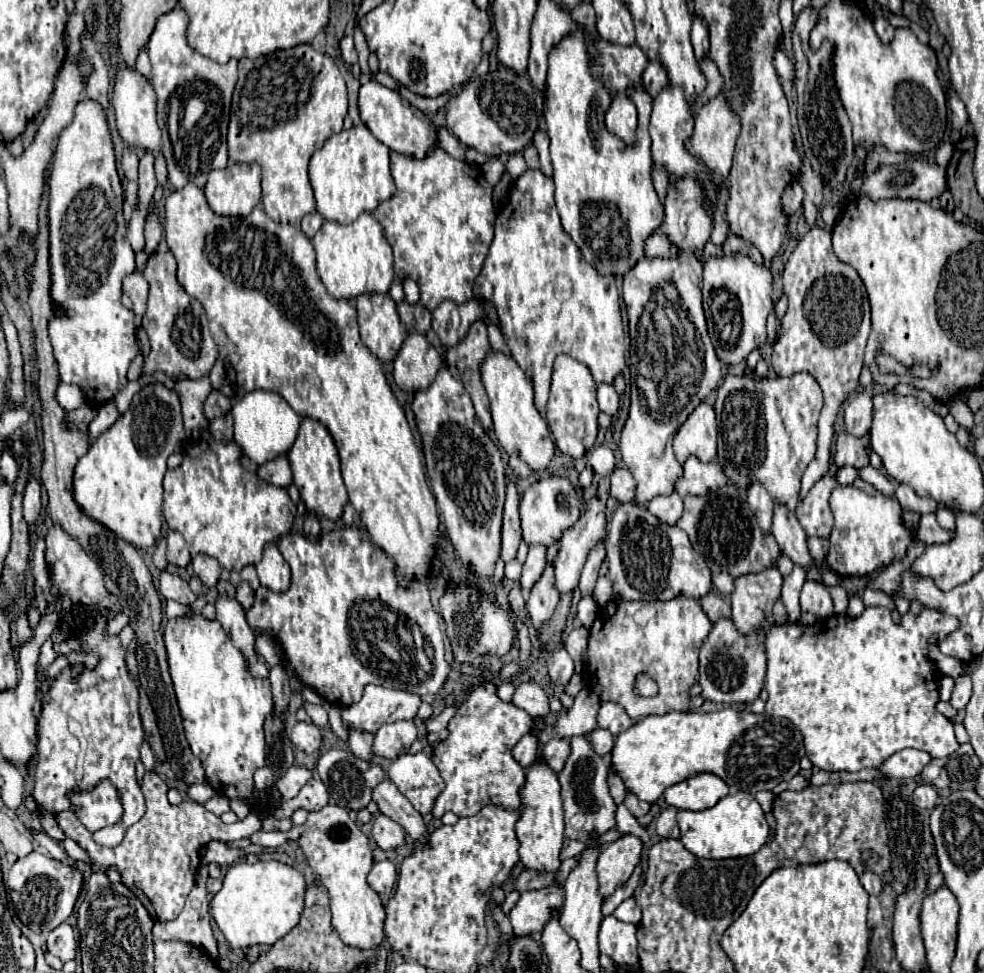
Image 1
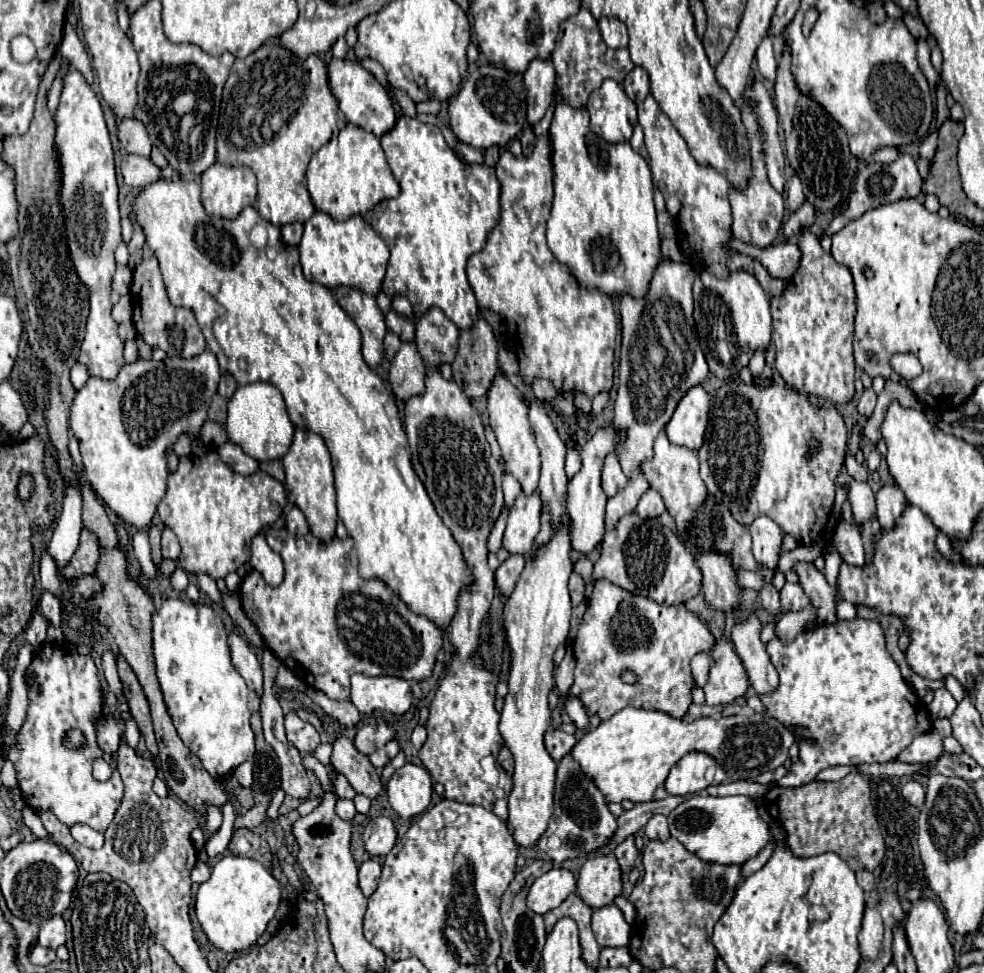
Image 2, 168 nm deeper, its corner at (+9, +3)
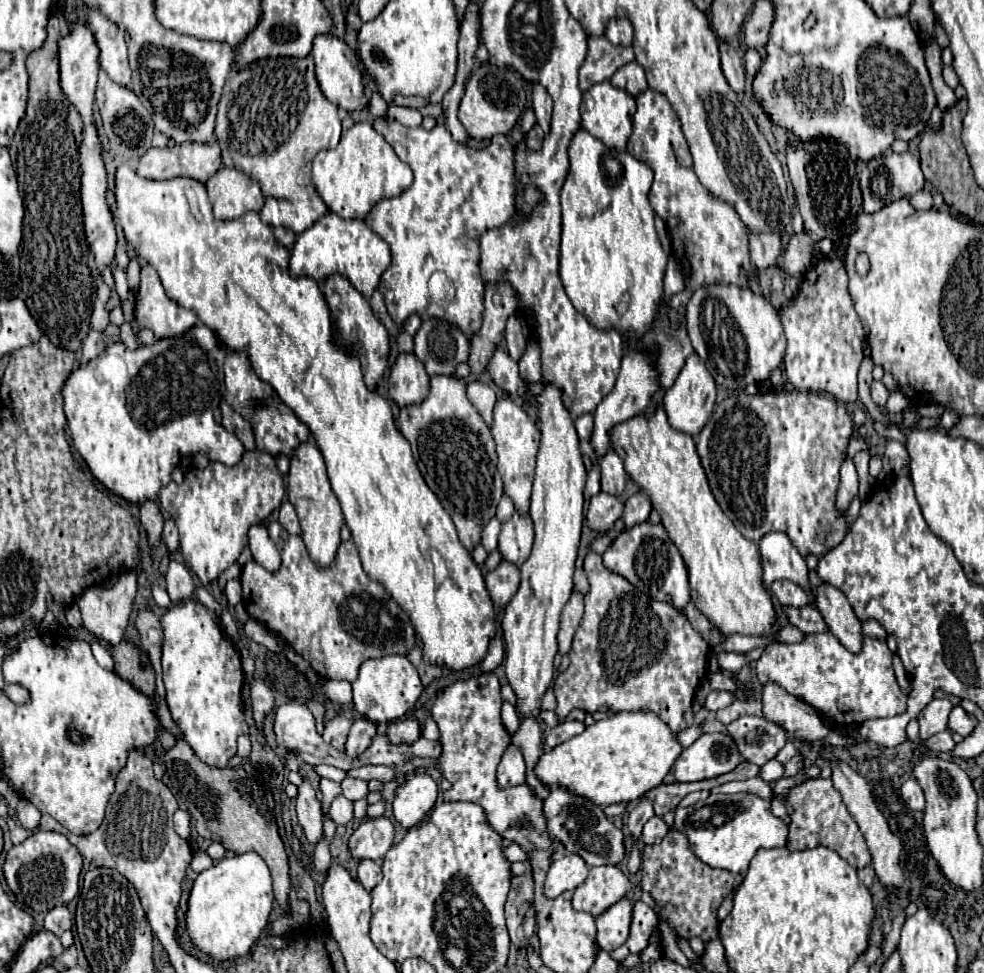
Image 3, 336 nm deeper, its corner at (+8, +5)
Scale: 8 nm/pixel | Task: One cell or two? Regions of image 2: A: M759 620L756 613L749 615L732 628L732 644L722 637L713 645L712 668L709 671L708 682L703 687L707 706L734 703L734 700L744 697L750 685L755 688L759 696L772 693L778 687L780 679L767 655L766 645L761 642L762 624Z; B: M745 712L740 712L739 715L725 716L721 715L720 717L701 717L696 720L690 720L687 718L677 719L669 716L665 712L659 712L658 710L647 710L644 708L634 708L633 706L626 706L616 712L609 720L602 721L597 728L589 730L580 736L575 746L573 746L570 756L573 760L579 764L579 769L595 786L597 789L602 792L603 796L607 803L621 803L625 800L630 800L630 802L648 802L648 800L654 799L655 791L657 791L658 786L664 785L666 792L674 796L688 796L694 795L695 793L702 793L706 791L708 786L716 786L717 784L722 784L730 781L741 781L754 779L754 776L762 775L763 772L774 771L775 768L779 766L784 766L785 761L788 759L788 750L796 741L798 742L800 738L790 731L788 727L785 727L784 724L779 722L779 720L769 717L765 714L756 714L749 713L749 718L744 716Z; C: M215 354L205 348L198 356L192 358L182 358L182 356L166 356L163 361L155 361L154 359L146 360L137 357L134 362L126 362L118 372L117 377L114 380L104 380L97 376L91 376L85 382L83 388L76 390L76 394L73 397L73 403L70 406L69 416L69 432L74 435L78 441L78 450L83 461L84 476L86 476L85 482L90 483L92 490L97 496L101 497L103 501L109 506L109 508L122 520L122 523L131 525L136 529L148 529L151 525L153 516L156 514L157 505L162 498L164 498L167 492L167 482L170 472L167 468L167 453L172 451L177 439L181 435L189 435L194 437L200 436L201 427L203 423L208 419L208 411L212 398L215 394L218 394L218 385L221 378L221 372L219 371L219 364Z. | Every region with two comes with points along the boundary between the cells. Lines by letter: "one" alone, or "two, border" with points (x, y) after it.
A: two, border (733, 644), (733, 649), (744, 668), (750, 684)
B: two, border (728, 779), (723, 768), (709, 754), (691, 750), (668, 772), (664, 784)
C: one

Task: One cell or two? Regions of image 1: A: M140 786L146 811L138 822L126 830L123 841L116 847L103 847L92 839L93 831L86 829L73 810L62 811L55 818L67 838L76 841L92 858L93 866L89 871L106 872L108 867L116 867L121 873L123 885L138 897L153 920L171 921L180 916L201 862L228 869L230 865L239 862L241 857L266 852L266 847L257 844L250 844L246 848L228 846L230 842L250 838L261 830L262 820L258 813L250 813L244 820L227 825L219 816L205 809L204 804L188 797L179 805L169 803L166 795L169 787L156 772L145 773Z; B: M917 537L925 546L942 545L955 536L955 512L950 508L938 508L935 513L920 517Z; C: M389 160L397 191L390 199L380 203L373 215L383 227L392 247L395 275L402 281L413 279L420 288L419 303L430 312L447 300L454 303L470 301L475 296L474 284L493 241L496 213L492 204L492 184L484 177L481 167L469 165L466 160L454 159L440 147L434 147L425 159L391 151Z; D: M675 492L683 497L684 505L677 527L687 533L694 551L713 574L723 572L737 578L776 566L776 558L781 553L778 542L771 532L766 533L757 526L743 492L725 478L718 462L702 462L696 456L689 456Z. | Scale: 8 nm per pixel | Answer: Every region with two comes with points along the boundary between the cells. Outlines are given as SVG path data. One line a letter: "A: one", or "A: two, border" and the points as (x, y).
A: two, border (227, 845), (221, 840), (210, 840), (200, 850), (201, 861)
B: two, border (935, 513), (936, 521), (944, 528), (953, 531)
C: one
D: two, border (729, 483), (713, 489), (705, 495), (686, 494), (683, 497)

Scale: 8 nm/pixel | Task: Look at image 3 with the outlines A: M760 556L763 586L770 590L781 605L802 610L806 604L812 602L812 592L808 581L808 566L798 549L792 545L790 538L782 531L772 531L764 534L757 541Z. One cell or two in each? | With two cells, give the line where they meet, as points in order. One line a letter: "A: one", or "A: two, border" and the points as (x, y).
A: two, border (768, 589), (776, 579), (786, 578), (791, 579), (811, 594)

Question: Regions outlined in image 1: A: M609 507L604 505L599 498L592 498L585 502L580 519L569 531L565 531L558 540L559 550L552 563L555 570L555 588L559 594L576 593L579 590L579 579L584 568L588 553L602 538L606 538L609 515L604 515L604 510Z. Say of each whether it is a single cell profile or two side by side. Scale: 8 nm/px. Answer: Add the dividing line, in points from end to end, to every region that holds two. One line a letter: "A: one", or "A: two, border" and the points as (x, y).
A: one

